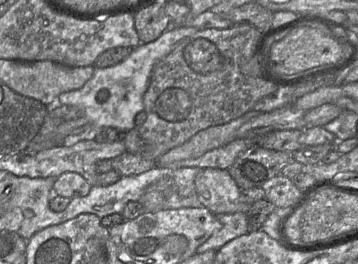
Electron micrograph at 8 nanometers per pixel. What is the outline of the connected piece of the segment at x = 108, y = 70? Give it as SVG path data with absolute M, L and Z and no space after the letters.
M171 20L171 27L156 40L141 43L132 49L125 60L114 66L95 67L93 76L82 88L61 93L57 103L80 108L83 111L83 116L90 121L94 129L112 127L120 133L126 133L136 127L135 116L144 110L143 97L148 88L154 65L166 56L175 44L196 31L197 29L192 26L174 26Z

